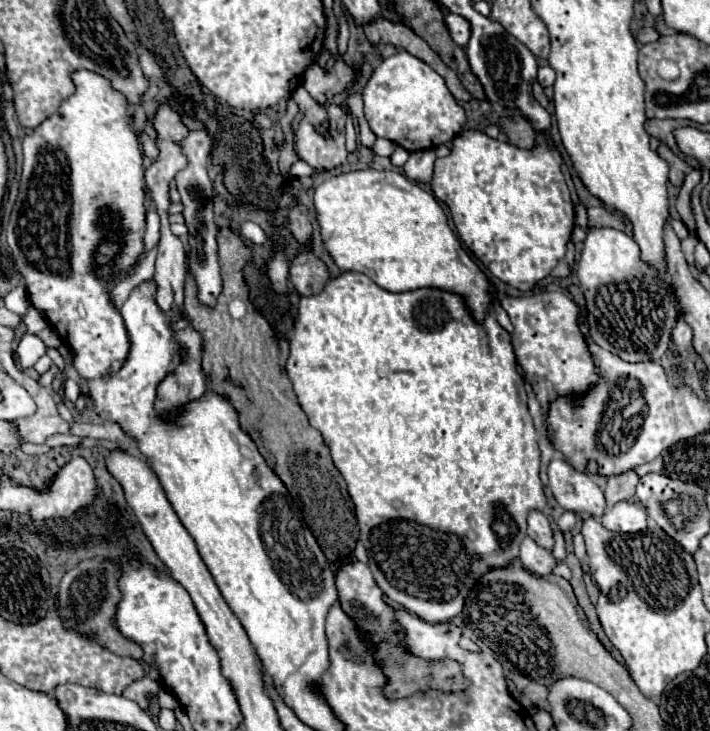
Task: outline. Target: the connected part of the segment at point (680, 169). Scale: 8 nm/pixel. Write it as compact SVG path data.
M660 144L660 146L658 146L658 154L660 154L660 158L664 158L664 160L668 162L668 166L670 166L670 182L672 182L674 186L680 186L682 180L684 180L684 176L692 170L692 166L688 166L684 160L680 160L670 148L666 148L666 144Z

